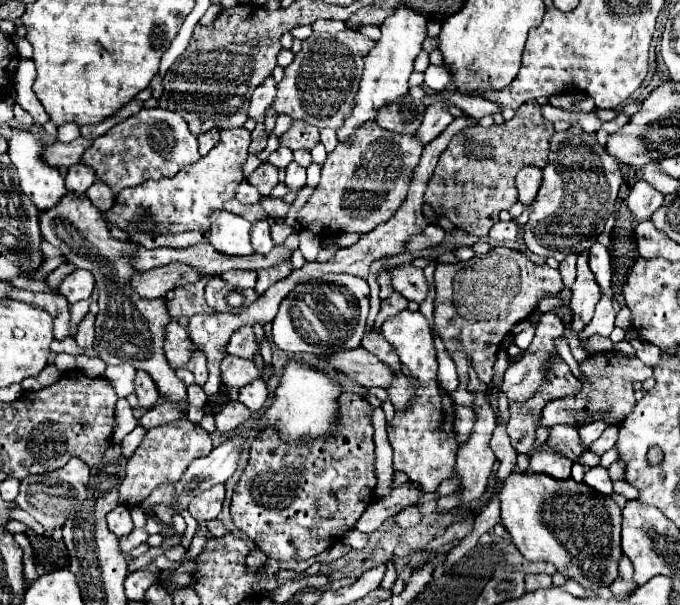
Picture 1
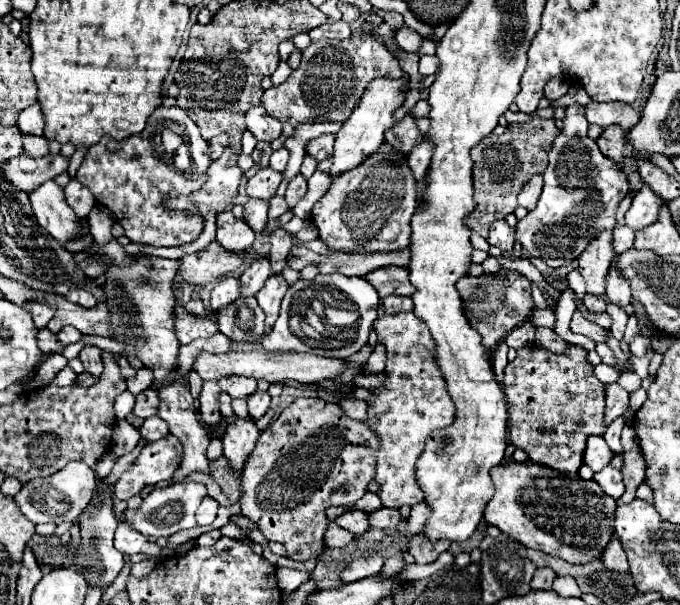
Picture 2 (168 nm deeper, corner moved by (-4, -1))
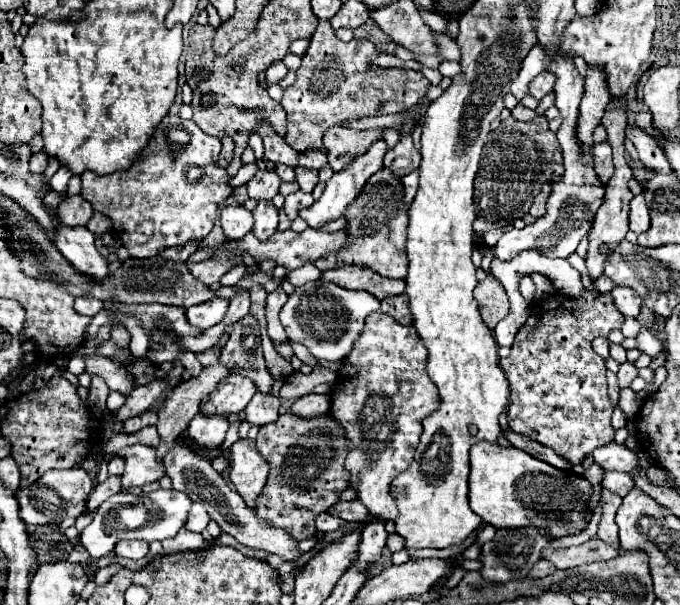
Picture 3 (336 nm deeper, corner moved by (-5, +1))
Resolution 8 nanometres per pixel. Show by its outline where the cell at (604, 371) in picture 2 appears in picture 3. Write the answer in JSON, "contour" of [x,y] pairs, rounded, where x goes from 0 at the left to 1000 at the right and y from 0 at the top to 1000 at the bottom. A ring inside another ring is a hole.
{"contour":[[[893,612],[891,623],[893,623],[894,653],[896,653],[897,663],[900,664],[900,668],[903,668],[903,671],[906,671],[909,666],[910,651],[912,651],[912,641],[907,633],[906,618],[897,612]]]}

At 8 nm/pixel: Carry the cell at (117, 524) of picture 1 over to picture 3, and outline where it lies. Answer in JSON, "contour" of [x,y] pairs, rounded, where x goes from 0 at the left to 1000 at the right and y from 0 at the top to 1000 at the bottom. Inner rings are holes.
{"contour":[[[179,893],[179,896],[171,899],[168,912],[171,912],[171,919],[182,919],[182,922],[194,922],[194,926],[215,922],[218,919],[218,896],[209,896],[209,893]]]}

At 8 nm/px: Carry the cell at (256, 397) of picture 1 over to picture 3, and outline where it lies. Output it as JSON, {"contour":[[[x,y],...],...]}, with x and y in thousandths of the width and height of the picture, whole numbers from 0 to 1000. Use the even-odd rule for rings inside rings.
{"contour":[[[376,648],[374,658],[365,664],[362,671],[362,694],[374,704],[388,704],[397,701],[403,694],[409,694],[409,674],[412,674],[412,661],[403,651],[385,651]]]}

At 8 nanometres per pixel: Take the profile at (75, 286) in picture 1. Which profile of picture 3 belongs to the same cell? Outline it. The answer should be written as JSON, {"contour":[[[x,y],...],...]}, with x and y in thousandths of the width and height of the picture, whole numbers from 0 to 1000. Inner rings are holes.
{"contour":[[[118,489],[109,499],[109,512],[115,512],[115,519],[126,519],[126,522],[141,522],[150,512],[150,496],[141,493],[129,493],[129,489]]]}

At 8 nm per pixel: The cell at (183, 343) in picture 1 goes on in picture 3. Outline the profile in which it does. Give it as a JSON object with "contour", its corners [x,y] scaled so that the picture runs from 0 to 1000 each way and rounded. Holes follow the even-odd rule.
{"contour":[[[321,592],[318,602],[303,605],[288,625],[271,628],[271,631],[265,631],[262,638],[256,638],[256,641],[247,648],[247,655],[244,655],[241,668],[238,668],[238,674],[232,678],[232,701],[229,701],[229,704],[232,704],[232,717],[238,721],[238,731],[232,734],[232,754],[235,754],[235,757],[241,757],[244,737],[250,737],[250,731],[256,731],[256,724],[262,724],[262,717],[271,717],[271,711],[276,707],[276,698],[294,681],[294,664],[297,664],[297,658],[303,658],[332,621],[338,621],[338,608],[326,602],[326,592]]]}

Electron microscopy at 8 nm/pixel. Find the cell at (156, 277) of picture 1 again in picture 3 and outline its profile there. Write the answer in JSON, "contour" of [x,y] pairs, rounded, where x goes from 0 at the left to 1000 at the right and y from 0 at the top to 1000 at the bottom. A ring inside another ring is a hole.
{"contour":[[[450,377],[447,383],[432,383],[432,380],[421,380],[421,383],[403,383],[397,397],[382,400],[379,393],[374,393],[371,387],[365,387],[359,397],[353,400],[335,400],[335,410],[347,410],[353,407],[353,420],[365,420],[374,433],[388,433],[388,430],[400,430],[406,440],[418,440],[421,446],[435,446],[441,440],[447,440],[450,433],[465,433],[471,423],[497,413],[509,403],[509,387],[506,380],[482,387],[482,383],[468,383],[462,377]]]}

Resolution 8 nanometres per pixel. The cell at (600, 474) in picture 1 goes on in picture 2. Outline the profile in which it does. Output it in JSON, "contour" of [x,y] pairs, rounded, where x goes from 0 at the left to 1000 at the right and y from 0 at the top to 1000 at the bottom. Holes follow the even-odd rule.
{"contour":[[[899,770],[887,774],[884,780],[878,780],[872,787],[872,793],[887,807],[887,813],[893,820],[899,820],[901,826],[910,826],[919,813],[919,800],[916,800],[916,787],[913,787],[913,777],[904,777]]]}

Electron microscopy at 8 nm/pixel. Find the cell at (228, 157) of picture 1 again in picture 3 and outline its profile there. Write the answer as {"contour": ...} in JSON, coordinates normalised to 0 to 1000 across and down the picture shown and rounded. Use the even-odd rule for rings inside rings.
{"contour":[[[359,271],[359,274],[350,281],[350,288],[335,298],[335,304],[338,304],[341,311],[347,311],[347,307],[353,307],[353,304],[362,304],[362,301],[376,288],[376,281],[379,281],[376,271]]]}

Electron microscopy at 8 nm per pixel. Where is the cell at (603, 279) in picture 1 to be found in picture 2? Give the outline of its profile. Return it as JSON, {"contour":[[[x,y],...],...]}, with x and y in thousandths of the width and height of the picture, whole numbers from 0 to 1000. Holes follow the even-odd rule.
{"contour":[[[899,440],[896,453],[893,453],[893,476],[890,486],[896,493],[896,499],[919,509],[928,502],[928,476],[925,466],[904,446],[904,440]]]}

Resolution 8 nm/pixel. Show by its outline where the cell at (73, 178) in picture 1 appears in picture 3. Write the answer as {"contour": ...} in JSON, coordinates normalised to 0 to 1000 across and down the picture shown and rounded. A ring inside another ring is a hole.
{"contour":[[[118,321],[97,324],[85,340],[85,364],[100,374],[126,374],[135,350],[138,347],[135,347],[132,334],[126,334]]]}

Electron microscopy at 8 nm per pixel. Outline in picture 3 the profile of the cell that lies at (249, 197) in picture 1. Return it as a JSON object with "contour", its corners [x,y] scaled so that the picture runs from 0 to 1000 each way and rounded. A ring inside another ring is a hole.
{"contour":[[[385,331],[371,347],[371,357],[376,364],[374,377],[371,377],[371,387],[379,397],[394,397],[406,383],[406,374],[409,374],[409,347],[406,347],[406,340],[397,331]]]}

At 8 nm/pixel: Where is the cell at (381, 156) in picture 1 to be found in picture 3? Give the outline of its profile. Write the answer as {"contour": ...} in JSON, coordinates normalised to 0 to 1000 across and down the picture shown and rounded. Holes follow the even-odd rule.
{"contour":[[[562,281],[547,291],[532,317],[521,327],[521,334],[506,350],[509,377],[515,403],[503,407],[500,413],[474,423],[462,433],[474,450],[482,443],[500,443],[503,436],[526,436],[541,440],[550,450],[568,460],[597,460],[597,383],[600,383],[600,344],[594,334],[591,307],[574,311],[571,301],[562,294]]]}

